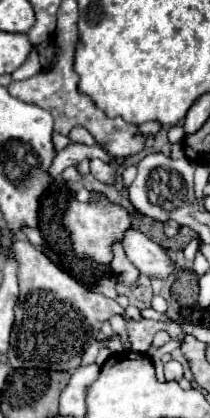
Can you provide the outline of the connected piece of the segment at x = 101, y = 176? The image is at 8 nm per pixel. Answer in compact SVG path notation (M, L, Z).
M92 159L92 161L90 161L90 173L92 173L98 181L114 185L114 167L108 165L108 163L104 163L104 161Z

